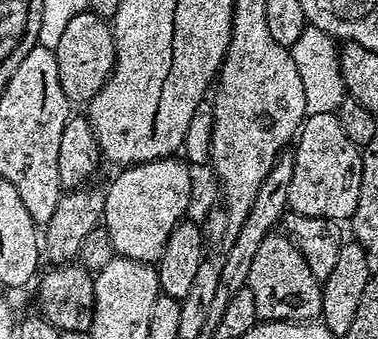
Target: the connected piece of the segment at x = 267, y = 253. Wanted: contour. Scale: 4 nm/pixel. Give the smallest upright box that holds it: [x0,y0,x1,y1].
[247,233,322,323]

